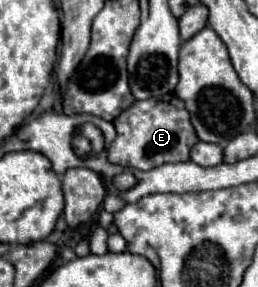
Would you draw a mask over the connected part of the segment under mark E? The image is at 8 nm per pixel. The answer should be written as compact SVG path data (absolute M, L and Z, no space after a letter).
M143 99L133 101L115 121L117 137L107 149L107 159L115 165L151 171L163 163L189 161L191 149L199 143L199 137L189 121L189 111L181 99L165 101L165 99Z

